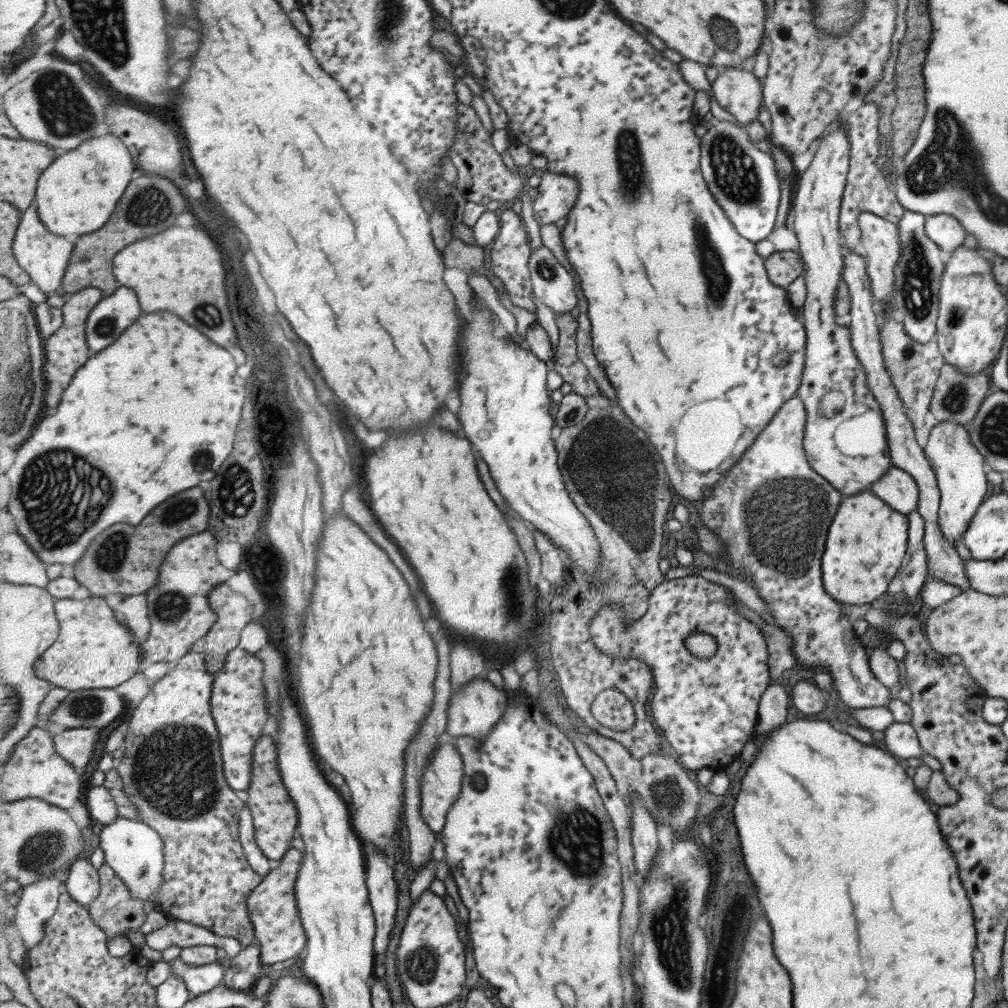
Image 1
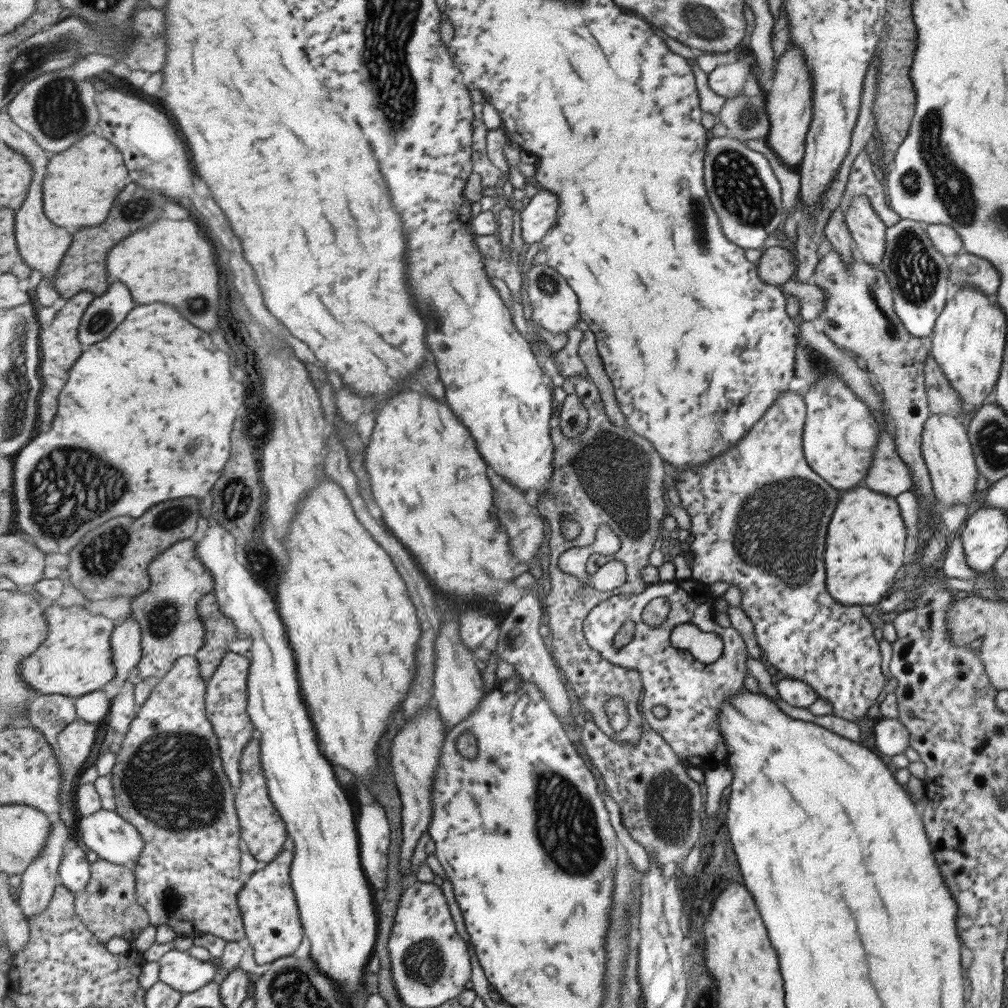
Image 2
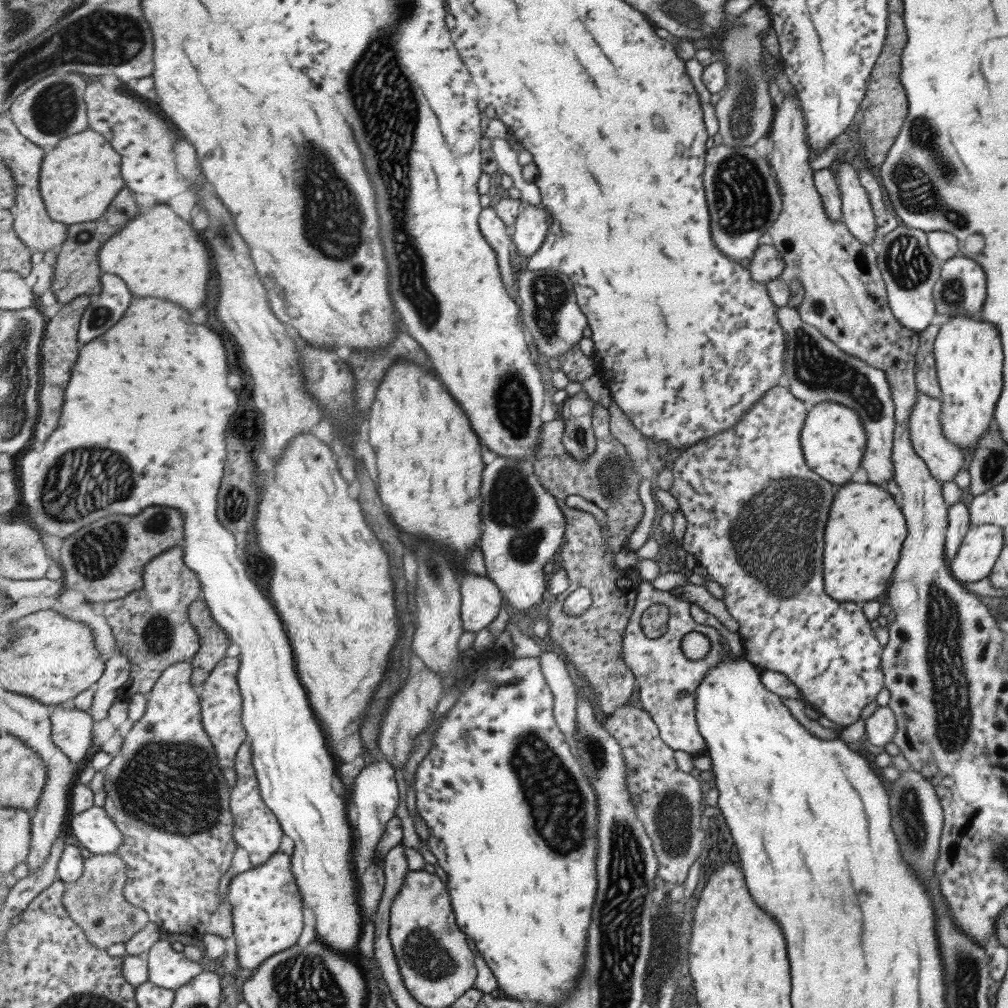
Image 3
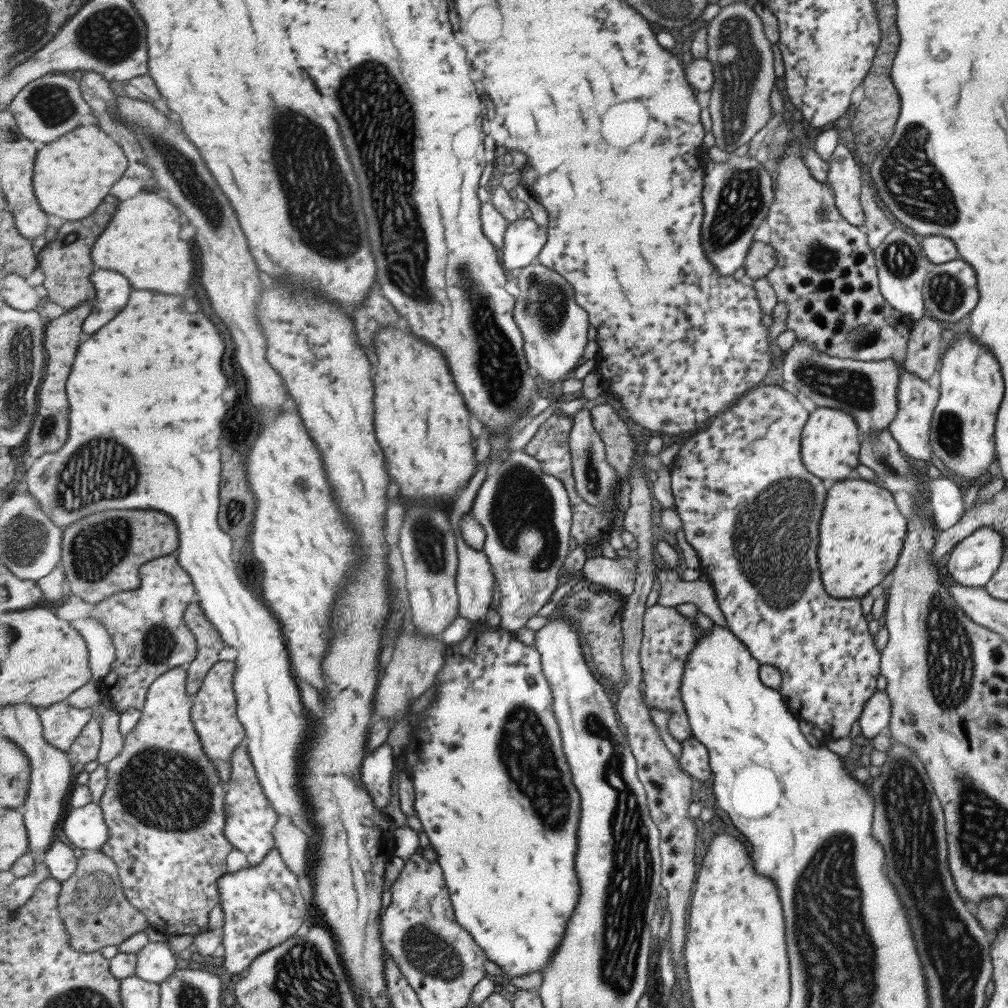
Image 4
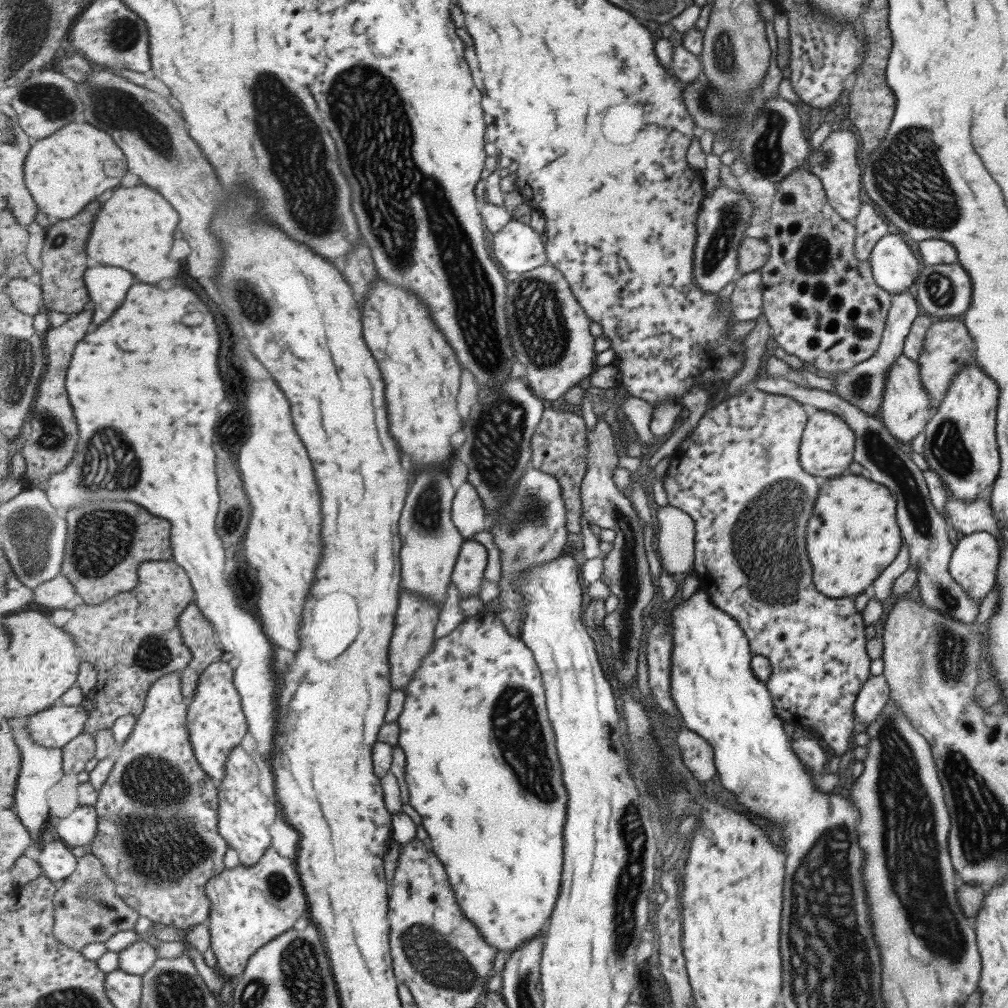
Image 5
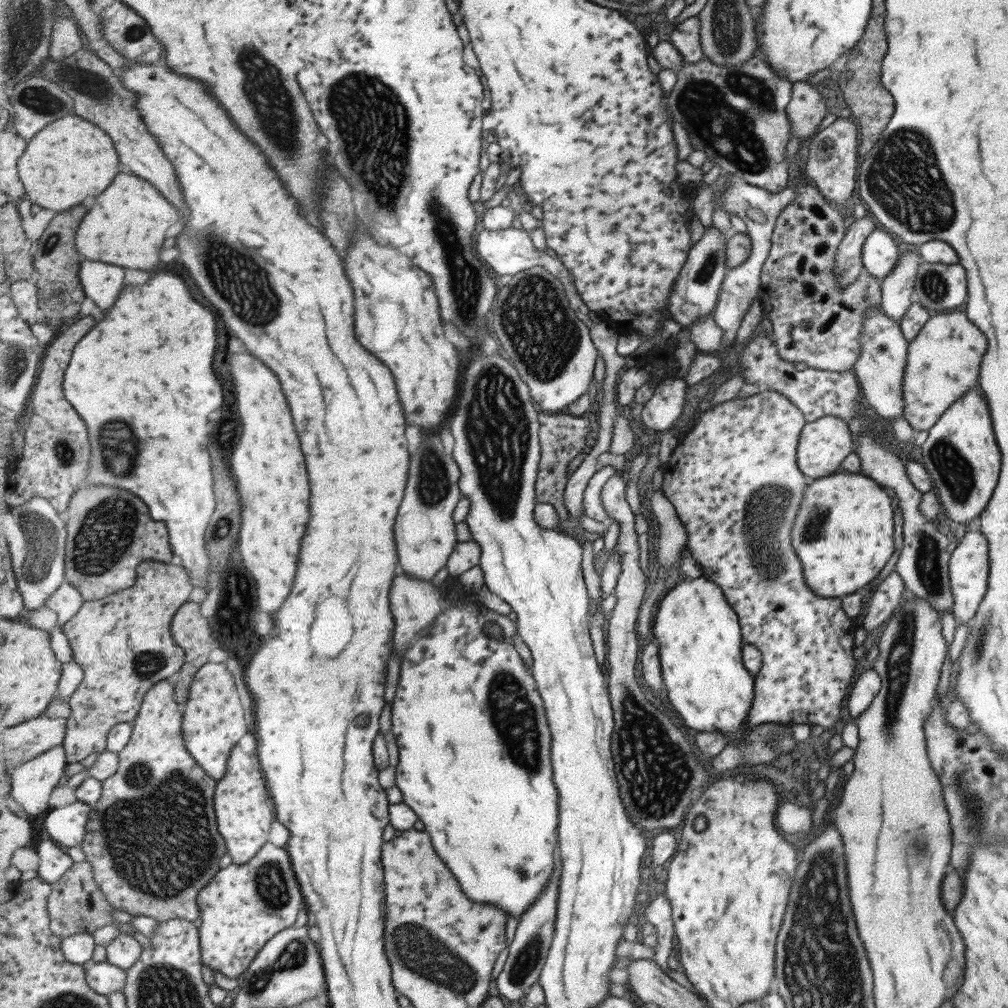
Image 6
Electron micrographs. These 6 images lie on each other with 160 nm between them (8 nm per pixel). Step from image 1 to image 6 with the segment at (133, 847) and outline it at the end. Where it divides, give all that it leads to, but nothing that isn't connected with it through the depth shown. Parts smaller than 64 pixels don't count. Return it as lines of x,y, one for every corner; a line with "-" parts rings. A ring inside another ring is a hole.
79,800
58,809
51,809
44,820
44,828
53,841
64,848
81,846
88,833
88,820
95,807

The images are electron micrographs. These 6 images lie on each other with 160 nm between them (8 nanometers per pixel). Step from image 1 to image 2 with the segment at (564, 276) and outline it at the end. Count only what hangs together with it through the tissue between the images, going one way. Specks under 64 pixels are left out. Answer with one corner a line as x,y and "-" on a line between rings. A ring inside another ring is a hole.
534,264
528,273
526,300
532,307
532,320
555,334
570,332
582,320
580,300
567,279
547,264

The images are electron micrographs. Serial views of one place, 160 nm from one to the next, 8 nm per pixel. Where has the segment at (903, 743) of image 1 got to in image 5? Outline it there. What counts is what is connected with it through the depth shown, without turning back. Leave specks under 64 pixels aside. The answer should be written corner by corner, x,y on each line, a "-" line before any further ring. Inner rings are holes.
882,674
869,675
866,682
859,687
859,690
852,709
854,717
861,724
867,726
875,720
875,717
878,717
882,706
890,696
890,690

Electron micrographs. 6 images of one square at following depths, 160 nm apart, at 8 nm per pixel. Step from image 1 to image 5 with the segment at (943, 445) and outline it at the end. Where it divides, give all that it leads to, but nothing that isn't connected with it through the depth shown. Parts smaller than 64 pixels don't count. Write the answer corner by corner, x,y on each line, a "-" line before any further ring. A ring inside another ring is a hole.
901,352
888,366
887,372
884,374
882,397
877,417
891,436
894,436
900,444
907,444
913,440
916,434
924,430
930,414
930,398
918,379
918,364

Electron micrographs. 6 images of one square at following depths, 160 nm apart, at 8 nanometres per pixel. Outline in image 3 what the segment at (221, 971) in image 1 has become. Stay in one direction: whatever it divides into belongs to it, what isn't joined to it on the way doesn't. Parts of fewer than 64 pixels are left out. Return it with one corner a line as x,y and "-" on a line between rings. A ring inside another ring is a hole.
159,939
146,956
149,981
165,989
177,991
205,972
199,962
191,962
189,956
177,952
169,939

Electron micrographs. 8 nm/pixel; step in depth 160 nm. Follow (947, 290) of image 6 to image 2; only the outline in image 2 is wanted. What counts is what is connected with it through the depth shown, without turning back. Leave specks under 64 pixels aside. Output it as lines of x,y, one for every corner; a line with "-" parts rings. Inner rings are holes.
964,251
954,259
948,265
948,279
953,284
950,290
957,289
957,286
970,286
987,297
992,297
996,293
999,273
991,263

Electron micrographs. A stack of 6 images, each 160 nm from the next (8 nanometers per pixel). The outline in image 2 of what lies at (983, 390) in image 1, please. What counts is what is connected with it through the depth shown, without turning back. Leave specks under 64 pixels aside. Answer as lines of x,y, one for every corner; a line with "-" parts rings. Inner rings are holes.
930,353
926,354
923,363
923,378
929,412
951,414
957,417
962,405
960,398
952,390
952,386
947,382

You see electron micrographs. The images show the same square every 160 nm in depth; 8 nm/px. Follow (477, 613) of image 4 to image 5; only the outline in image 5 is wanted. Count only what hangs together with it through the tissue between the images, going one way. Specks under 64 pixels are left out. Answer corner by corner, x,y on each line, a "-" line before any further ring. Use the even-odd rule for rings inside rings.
475,541
463,544
452,578
452,582
459,590
460,598
478,596
481,592
481,580
487,568
487,556
489,554
483,544

